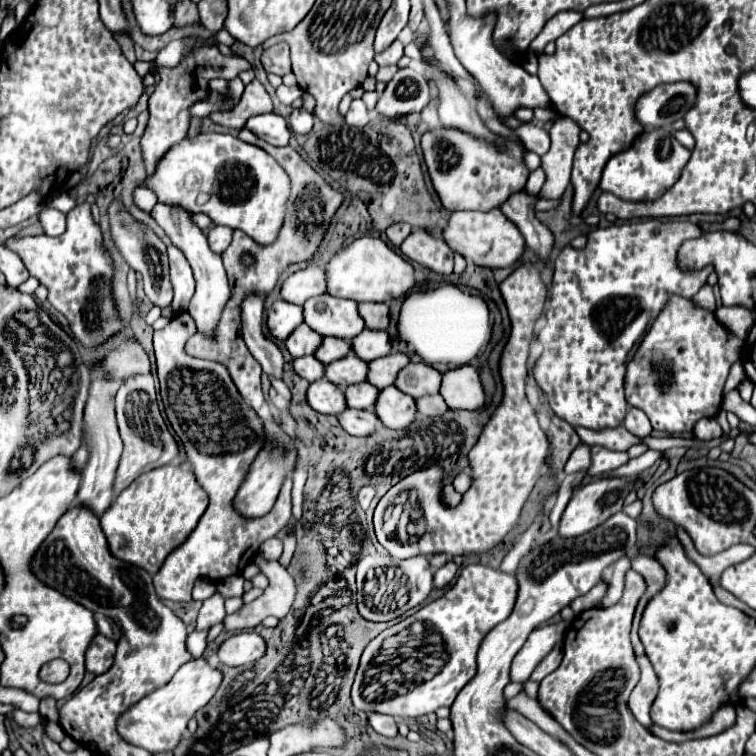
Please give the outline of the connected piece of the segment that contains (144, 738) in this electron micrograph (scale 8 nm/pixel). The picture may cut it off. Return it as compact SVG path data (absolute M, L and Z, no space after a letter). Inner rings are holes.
M204 658L186 662L166 686L154 690L152 694L144 696L138 704L134 704L126 712L122 712L122 716L116 722L118 724L116 730L118 730L120 738L126 740L128 744L146 748L150 754L172 752L180 742L188 720L202 706L206 706L210 702L210 698L216 694L216 690L220 686L220 682L222 682L222 672L210 668Z

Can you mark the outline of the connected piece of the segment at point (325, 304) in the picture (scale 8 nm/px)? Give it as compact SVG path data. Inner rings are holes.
M314 296L304 302L304 322L322 336L352 340L364 330L364 320L356 312L358 302L336 296Z

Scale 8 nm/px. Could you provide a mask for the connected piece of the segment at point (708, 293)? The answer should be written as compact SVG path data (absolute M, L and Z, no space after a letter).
M702 286L700 288L700 292L692 298L698 306L704 306L704 308L710 308L710 310L714 310L716 306L714 306L714 294L712 294L712 286Z

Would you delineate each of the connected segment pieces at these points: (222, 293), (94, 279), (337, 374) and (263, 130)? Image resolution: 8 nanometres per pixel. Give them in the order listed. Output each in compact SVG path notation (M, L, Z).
M156 204L152 208L152 218L164 228L164 232L170 236L172 244L178 246L184 256L188 258L192 270L194 270L194 278L196 278L196 294L190 302L190 308L188 312L192 314L192 318L196 320L196 326L198 326L198 332L202 334L210 334L218 320L220 320L220 312L224 310L226 302L228 302L228 296L230 296L230 286L228 286L228 278L226 278L226 270L222 266L222 258L220 254L214 254L208 246L208 240L206 236L202 234L202 230L194 224L192 220L192 212L186 212L186 208L176 208L172 204Z
M78 204L66 214L66 218L68 228L58 238L46 234L24 238L12 236L4 242L4 246L16 252L28 268L30 276L38 278L40 284L44 284L50 290L50 304L68 318L74 336L84 346L94 346L104 342L108 336L122 328L114 310L114 302L110 298L110 278L114 268L112 260L104 250L100 226L94 222L90 214L90 204Z
M354 352L342 360L336 360L326 366L326 378L336 386L350 386L358 382L366 382L368 378L368 362L360 360Z
M258 114L246 122L246 128L252 130L258 138L266 140L272 146L286 146L290 142L290 128L280 114Z

